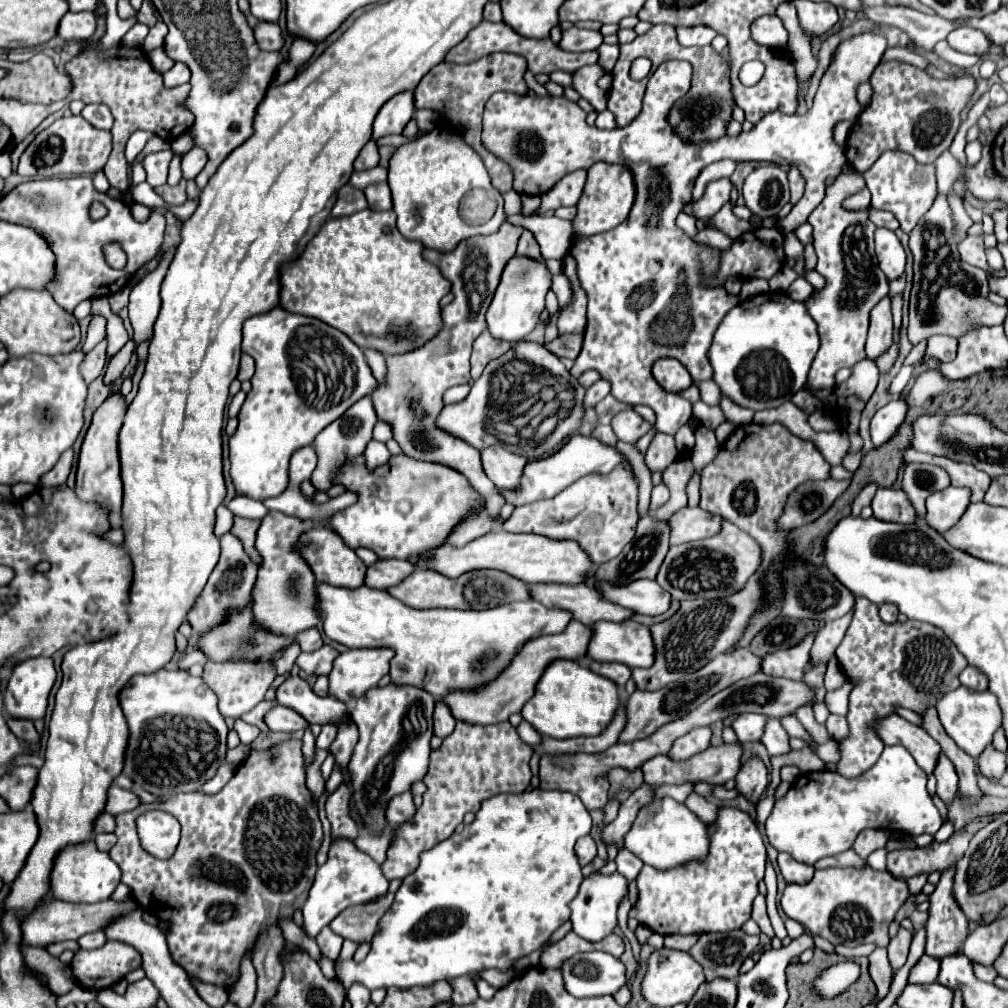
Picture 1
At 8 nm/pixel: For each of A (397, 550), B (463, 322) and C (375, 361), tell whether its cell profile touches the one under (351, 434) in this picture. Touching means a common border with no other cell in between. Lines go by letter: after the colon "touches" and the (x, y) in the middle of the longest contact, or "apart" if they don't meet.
A: touches (344, 467)
B: touches (374, 408)
C: apart

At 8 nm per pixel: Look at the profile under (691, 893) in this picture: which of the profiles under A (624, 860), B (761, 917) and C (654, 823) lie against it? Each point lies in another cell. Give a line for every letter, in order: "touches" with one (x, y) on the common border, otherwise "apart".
A: touches (639, 872)
B: touches (752, 905)
C: touches (687, 862)

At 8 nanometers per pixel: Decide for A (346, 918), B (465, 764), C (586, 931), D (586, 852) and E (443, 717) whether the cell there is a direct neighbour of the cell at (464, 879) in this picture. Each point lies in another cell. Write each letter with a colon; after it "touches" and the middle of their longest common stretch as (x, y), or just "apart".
A: touches (381, 916)
B: touches (424, 851)
C: touches (574, 897)
D: touches (574, 849)
E: apart

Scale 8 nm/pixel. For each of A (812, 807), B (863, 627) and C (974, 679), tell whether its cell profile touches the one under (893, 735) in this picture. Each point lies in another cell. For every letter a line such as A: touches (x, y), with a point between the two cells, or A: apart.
A: touches (910, 754)
B: touches (877, 730)
C: apart

